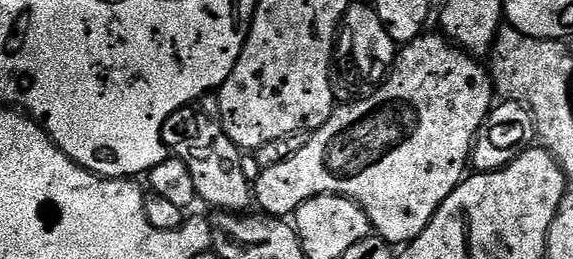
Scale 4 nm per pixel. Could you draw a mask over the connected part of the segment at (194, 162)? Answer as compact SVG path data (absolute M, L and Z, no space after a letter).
M218 95L202 96L174 112L163 127L163 145L174 159L189 166L195 195L208 204L208 209L243 214L250 209L247 207L252 207L253 186L241 171L244 153L232 142L229 134L225 134Z

